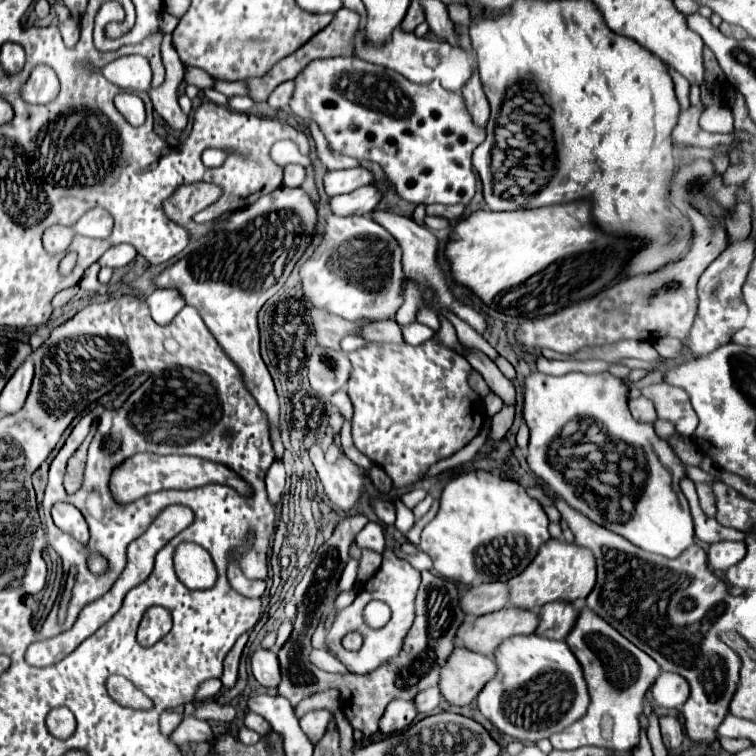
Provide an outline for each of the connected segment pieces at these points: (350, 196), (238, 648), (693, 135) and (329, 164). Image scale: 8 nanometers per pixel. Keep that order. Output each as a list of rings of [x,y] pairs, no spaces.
[[[368,184],[354,192],[332,196],[328,200],[328,206],[336,216],[352,216],[352,214],[362,216],[362,214],[370,214],[380,204],[380,200],[382,200],[380,188],[376,184]]]
[[[248,634],[240,636],[238,640],[236,640],[236,644],[232,646],[230,654],[228,654],[223,661],[221,682],[225,688],[232,688],[236,684],[242,648],[246,646],[246,642],[248,642]]]
[[[690,106],[688,110],[680,112],[680,120],[672,132],[672,138],[676,142],[684,144],[694,144],[694,146],[716,146],[716,144],[732,144],[736,140],[734,134],[706,134],[700,130],[696,116],[700,116],[702,108],[700,106]]]
[[[314,122],[310,124],[310,132],[312,132],[312,138],[314,138],[314,142],[316,142],[316,154],[318,154],[320,162],[322,162],[328,170],[356,168],[356,166],[358,166],[358,160],[332,152],[330,146],[328,146],[328,142],[326,142],[326,138],[324,138],[324,134],[320,134],[320,128],[318,128]]]

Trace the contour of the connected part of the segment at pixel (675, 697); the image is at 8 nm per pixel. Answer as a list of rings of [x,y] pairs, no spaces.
[[[660,672],[660,676],[656,678],[656,682],[652,686],[652,696],[658,706],[680,710],[682,704],[690,696],[690,686],[680,674]]]

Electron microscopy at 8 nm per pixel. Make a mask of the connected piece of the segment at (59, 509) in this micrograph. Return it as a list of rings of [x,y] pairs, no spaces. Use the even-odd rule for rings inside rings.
[[[58,502],[52,506],[52,520],[54,524],[68,532],[70,536],[74,536],[78,542],[88,542],[90,532],[88,532],[88,524],[84,520],[84,516],[80,514],[78,508],[74,508],[72,504],[66,502]]]

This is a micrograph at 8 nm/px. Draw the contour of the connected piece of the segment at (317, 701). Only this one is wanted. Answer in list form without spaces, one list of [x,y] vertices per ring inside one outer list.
[[[326,690],[326,692],[318,692],[318,694],[306,698],[304,702],[300,702],[300,706],[294,706],[294,714],[296,714],[296,718],[302,718],[310,710],[328,710],[330,714],[334,714],[338,706],[340,706],[340,692]]]

